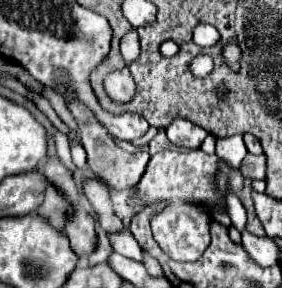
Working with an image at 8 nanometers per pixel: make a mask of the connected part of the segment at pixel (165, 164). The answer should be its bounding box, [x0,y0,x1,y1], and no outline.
[129,149,227,261]

